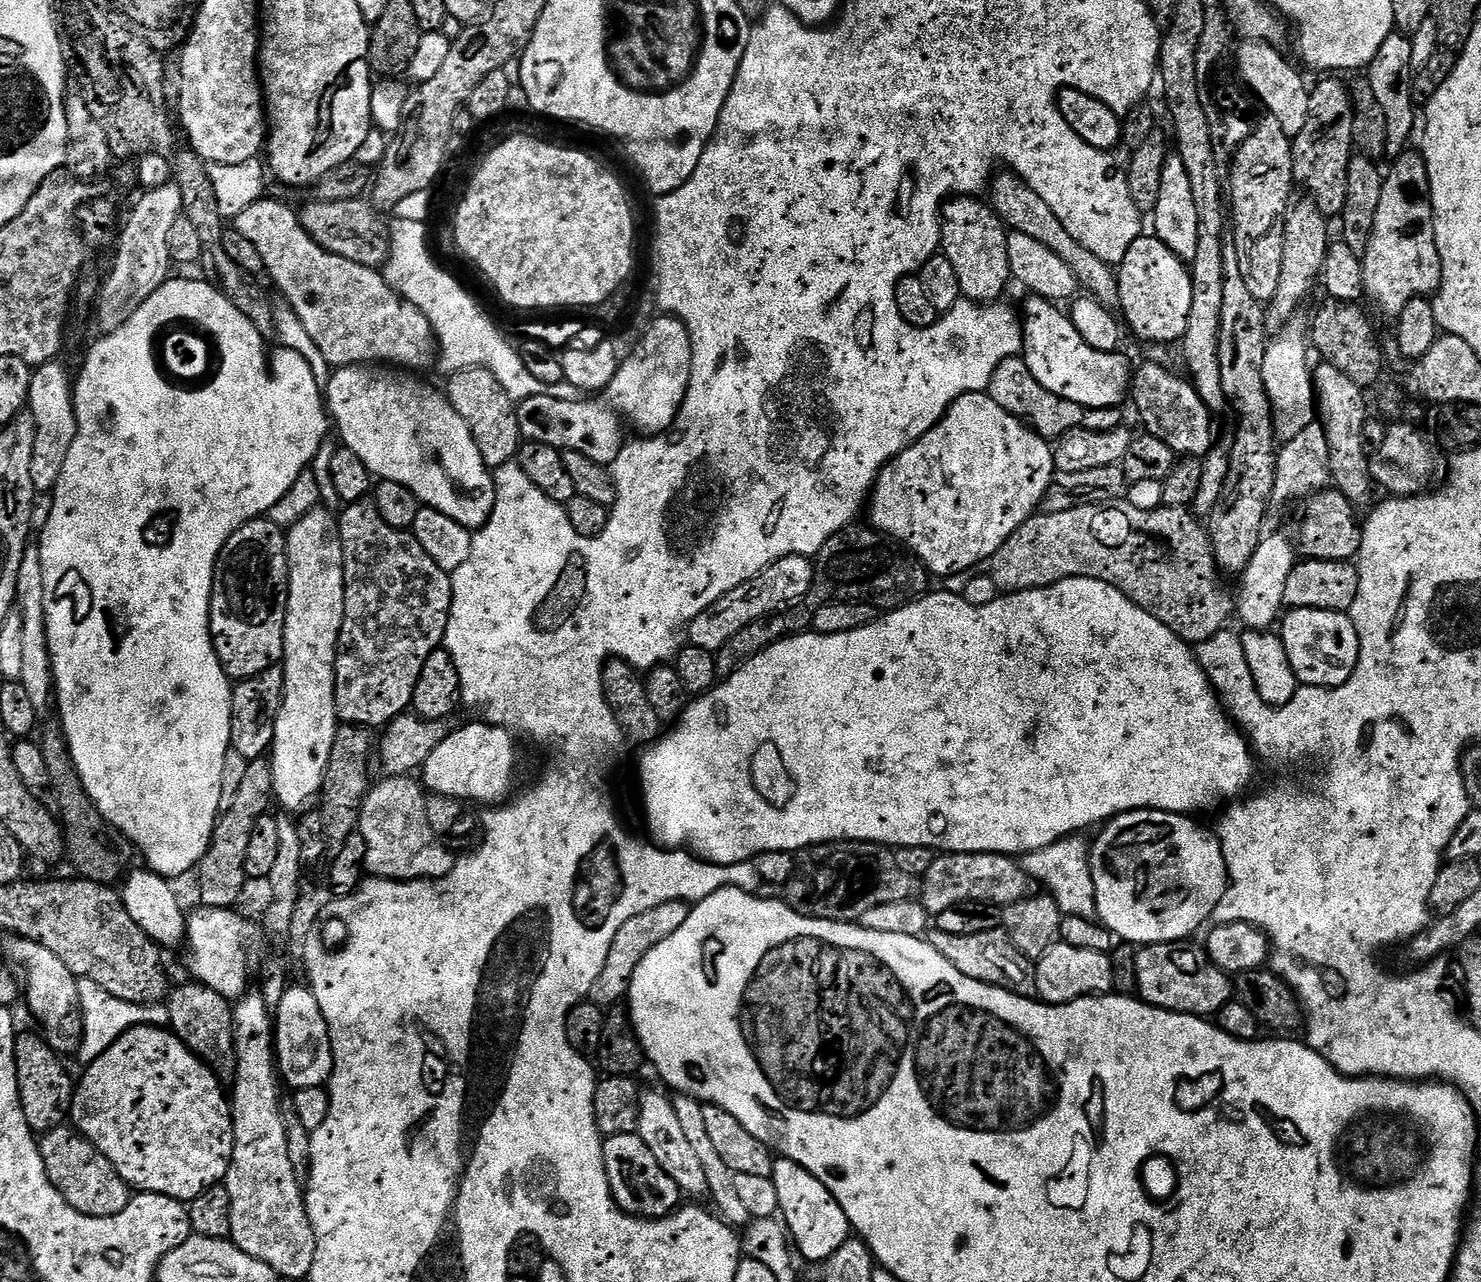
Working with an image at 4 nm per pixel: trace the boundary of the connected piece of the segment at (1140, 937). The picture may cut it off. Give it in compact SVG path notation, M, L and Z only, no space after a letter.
M1142 808L1134 812L1121 812L1118 816L1113 816L1099 829L1100 837L1096 841L1091 841L1088 864L1092 867L1092 894L1094 897L1094 912L1097 912L1099 923L1107 928L1113 937L1129 940L1132 946L1143 946L1146 944L1174 944L1184 942L1187 936L1192 936L1200 927L1212 920L1212 912L1218 906L1222 898L1224 889L1228 887L1228 867L1224 861L1224 855L1220 849L1219 839L1215 835L1203 832L1195 824L1193 817L1188 814L1178 812L1154 812L1150 808Z

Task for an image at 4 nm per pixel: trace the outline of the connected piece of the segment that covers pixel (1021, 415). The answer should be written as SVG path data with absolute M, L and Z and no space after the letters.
M1011 358L1001 362L994 370L986 389L988 395L1002 406L1011 416L1023 422L1038 436L1059 438L1070 430L1090 430L1091 432L1112 432L1121 427L1119 407L1115 408L1083 408L1050 390L1046 390L1030 374L1023 359Z

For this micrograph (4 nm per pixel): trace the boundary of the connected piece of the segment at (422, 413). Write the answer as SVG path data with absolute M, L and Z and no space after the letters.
M388 366L338 368L331 374L328 384L326 380L326 407L334 421L335 431L337 428L344 439L343 447L357 455L373 477L381 476L384 479L381 481L388 484L401 484L421 505L437 508L469 530L483 528L492 513L494 476L472 441L466 422L456 413L447 395L415 380L412 377L415 375Z

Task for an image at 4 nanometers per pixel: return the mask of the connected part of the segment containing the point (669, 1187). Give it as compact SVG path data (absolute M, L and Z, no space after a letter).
M623 1132L609 1136L603 1141L602 1147L608 1186L620 1209L642 1220L658 1220L676 1211L682 1199L680 1187L664 1173L662 1166L658 1166L658 1158L650 1154L650 1146L642 1142L640 1135Z

